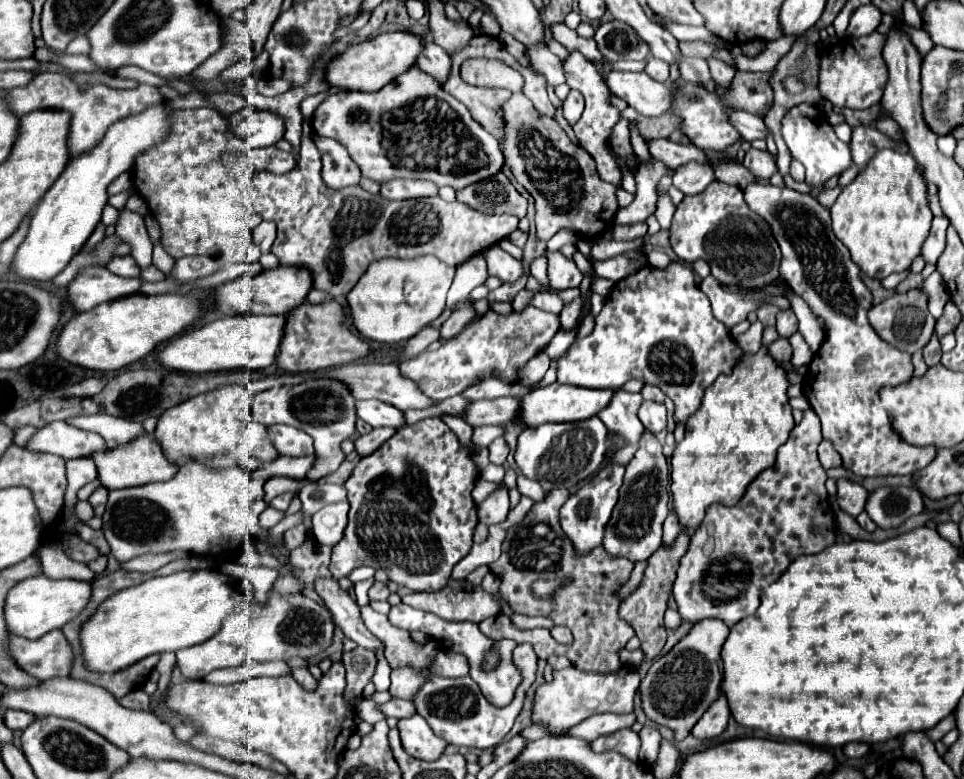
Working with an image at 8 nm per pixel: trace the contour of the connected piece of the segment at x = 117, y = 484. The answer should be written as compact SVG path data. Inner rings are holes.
M146 434L122 444L122 448L114 448L114 450L106 450L106 452L94 452L92 460L96 462L98 478L102 480L104 488L108 488L108 490L170 480L170 476L174 476L176 470L178 470L178 466L170 464L164 458L160 444L156 440L152 440L150 436L146 436Z

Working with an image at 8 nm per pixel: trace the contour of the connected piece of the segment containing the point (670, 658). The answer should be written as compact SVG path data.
M700 620L692 630L662 658L654 660L646 678L640 684L642 708L646 716L674 732L674 740L684 740L708 706L720 696L722 660L720 650L728 638L728 624L722 620Z

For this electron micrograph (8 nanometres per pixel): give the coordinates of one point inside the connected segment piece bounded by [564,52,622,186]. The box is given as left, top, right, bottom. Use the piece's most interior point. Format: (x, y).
(593, 130)

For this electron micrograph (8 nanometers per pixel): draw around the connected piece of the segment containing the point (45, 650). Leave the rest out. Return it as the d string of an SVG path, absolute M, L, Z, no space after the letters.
M62 630L48 632L46 636L42 636L38 640L26 640L22 636L14 636L12 632L8 632L8 636L10 636L10 652L14 652L14 662L18 664L18 668L30 672L30 676L34 676L36 680L48 680L54 676L68 676L70 674L72 652L70 652L70 644L64 638Z

